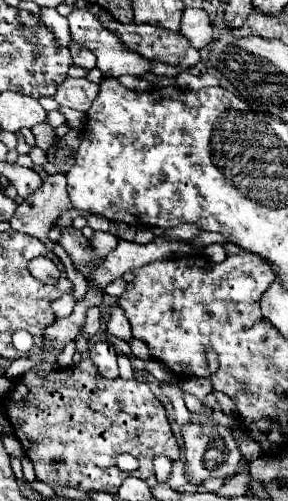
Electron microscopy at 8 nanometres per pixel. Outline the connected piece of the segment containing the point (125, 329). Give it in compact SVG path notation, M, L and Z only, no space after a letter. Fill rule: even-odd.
M111 305L111 319L107 323L107 331L111 335L115 335L117 339L123 339L123 341L129 341L131 339L131 325L127 321L127 317L123 315L123 311L115 305Z

